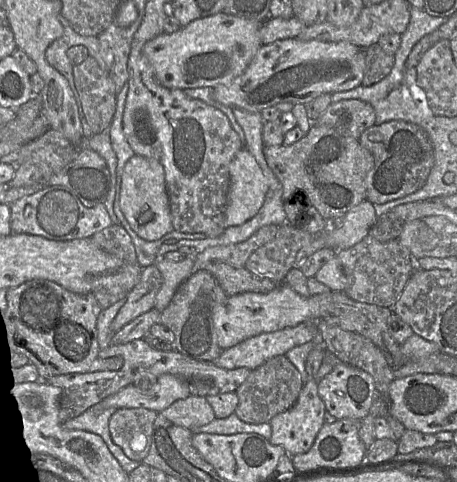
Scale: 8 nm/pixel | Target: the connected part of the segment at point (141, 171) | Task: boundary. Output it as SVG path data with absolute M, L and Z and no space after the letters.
M132 156L124 167L118 196L120 196L120 208L123 215L141 239L148 242L158 241L174 231L164 169L157 160Z

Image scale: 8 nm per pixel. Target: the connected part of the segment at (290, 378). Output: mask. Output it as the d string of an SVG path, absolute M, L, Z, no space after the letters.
M286 355L275 356L253 369L235 391L238 396L238 405L234 413L246 423L269 423L274 416L288 410L295 404L303 385L300 372Z

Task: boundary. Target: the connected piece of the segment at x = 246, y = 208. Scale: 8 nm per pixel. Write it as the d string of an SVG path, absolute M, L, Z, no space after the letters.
M245 147L229 167L230 185L225 209L225 225L237 226L254 217L263 205L267 181L255 157Z

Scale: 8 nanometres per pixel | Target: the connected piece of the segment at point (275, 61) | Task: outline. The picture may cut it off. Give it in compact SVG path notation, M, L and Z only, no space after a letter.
M281 39L262 45L240 76L212 91L221 104L261 112L279 103L306 105L323 94L351 90L362 84L364 72L365 49L352 43Z

